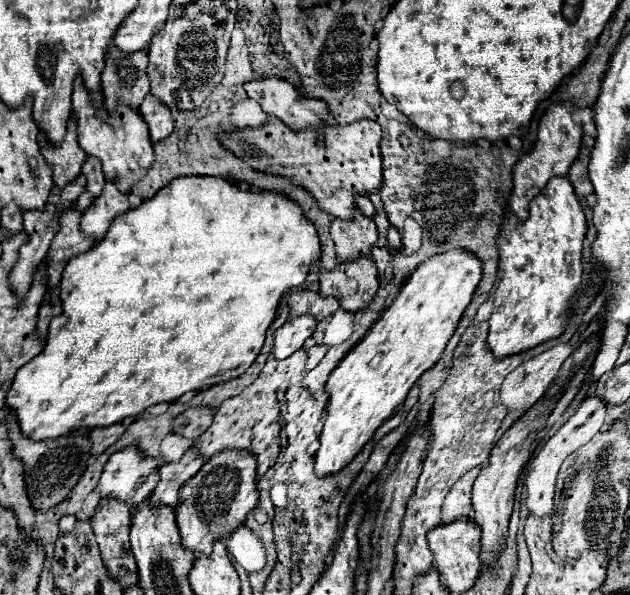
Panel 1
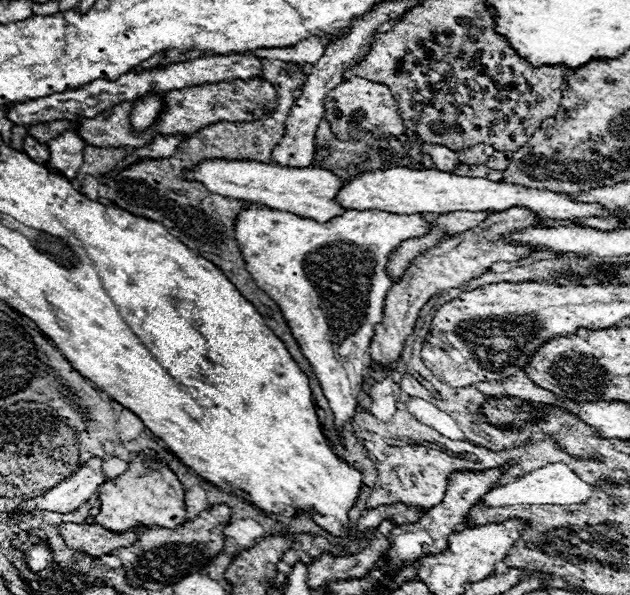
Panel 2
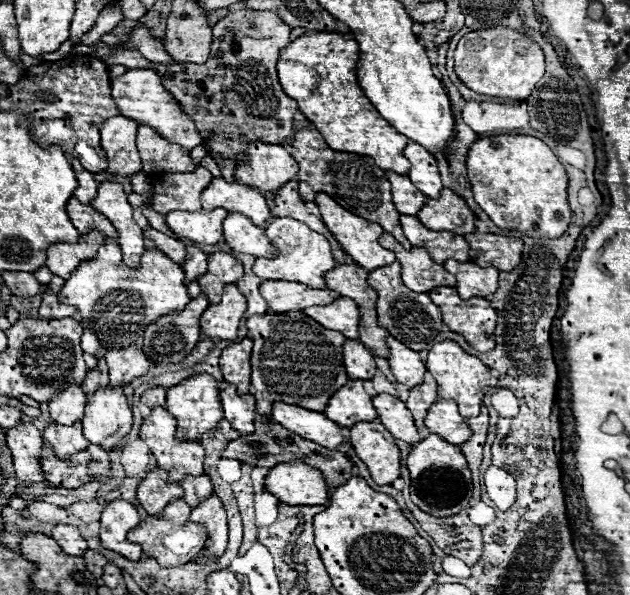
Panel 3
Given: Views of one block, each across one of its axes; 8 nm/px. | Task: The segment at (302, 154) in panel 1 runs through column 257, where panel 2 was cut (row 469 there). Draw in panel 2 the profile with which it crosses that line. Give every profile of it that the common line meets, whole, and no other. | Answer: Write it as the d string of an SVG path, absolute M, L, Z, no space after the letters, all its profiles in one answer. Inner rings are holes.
M142 450L130 462L128 470L122 476L104 482L98 498L100 498L100 512L94 516L94 522L116 534L140 526L176 528L186 522L182 484L178 482L176 474L168 468L168 464L160 460L152 450Z

